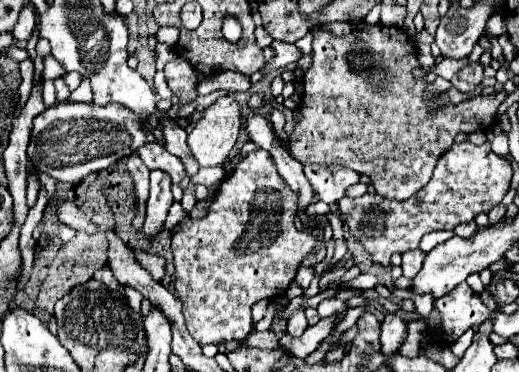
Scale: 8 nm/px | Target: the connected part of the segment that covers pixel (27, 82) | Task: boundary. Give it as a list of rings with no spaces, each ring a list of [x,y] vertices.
[[[31,59],[20,62],[19,68],[22,76],[22,84],[20,84],[20,88],[18,88],[18,92],[20,92],[20,102],[18,102],[18,108],[22,108],[22,102],[26,100],[26,96],[28,96],[28,94],[30,94],[30,90],[32,90],[35,69]]]

